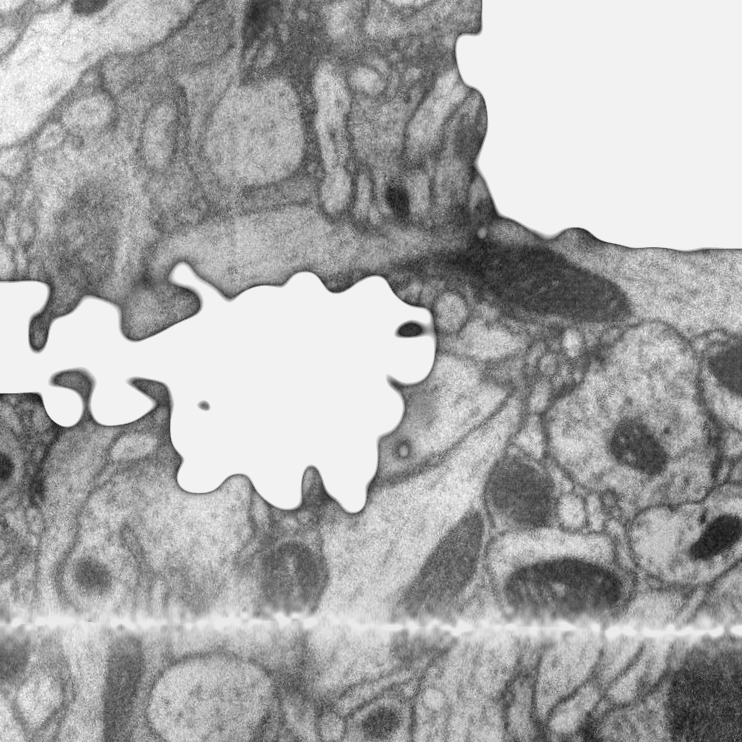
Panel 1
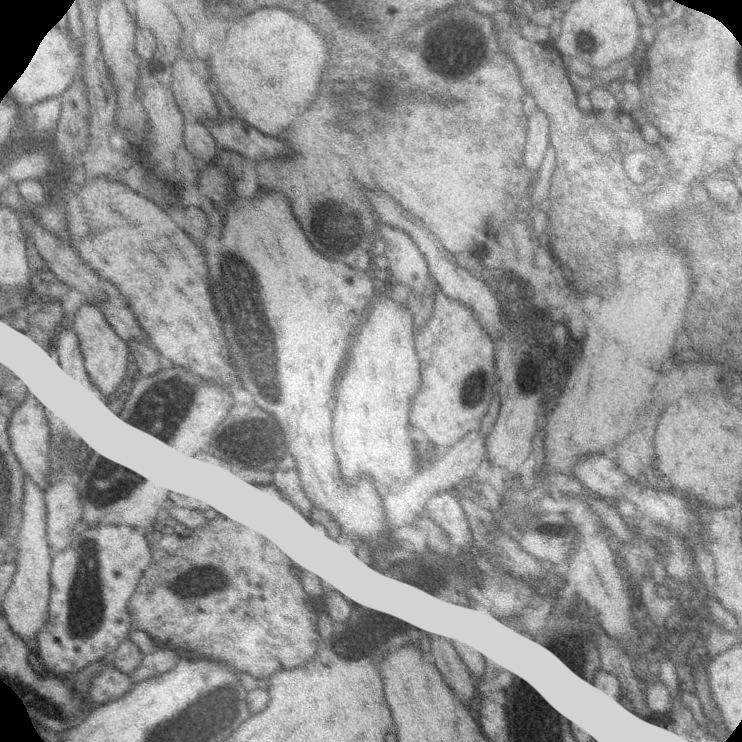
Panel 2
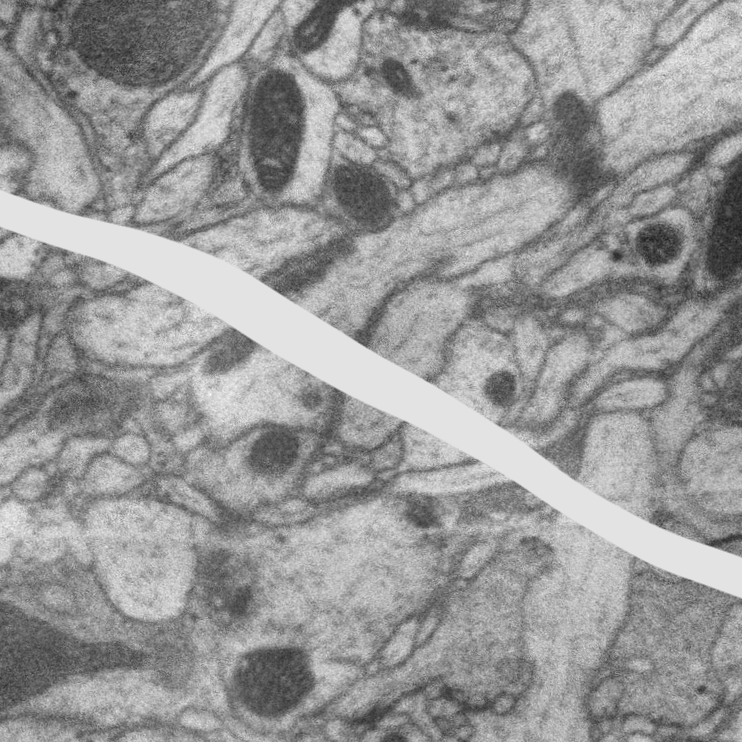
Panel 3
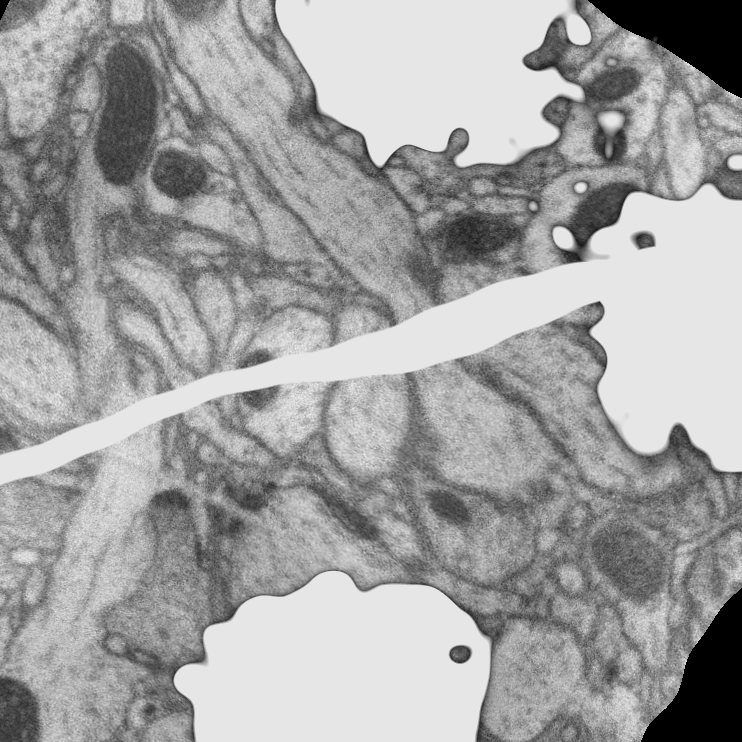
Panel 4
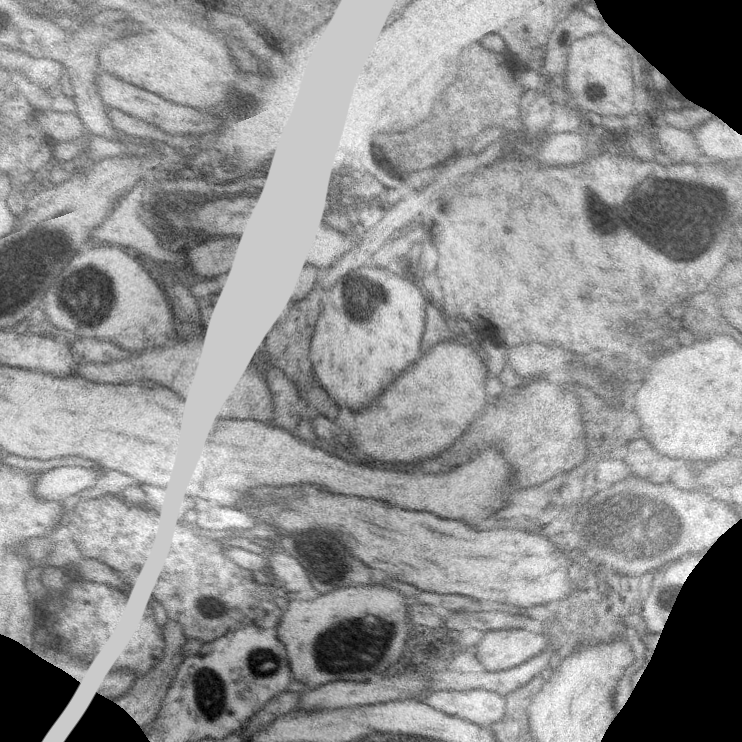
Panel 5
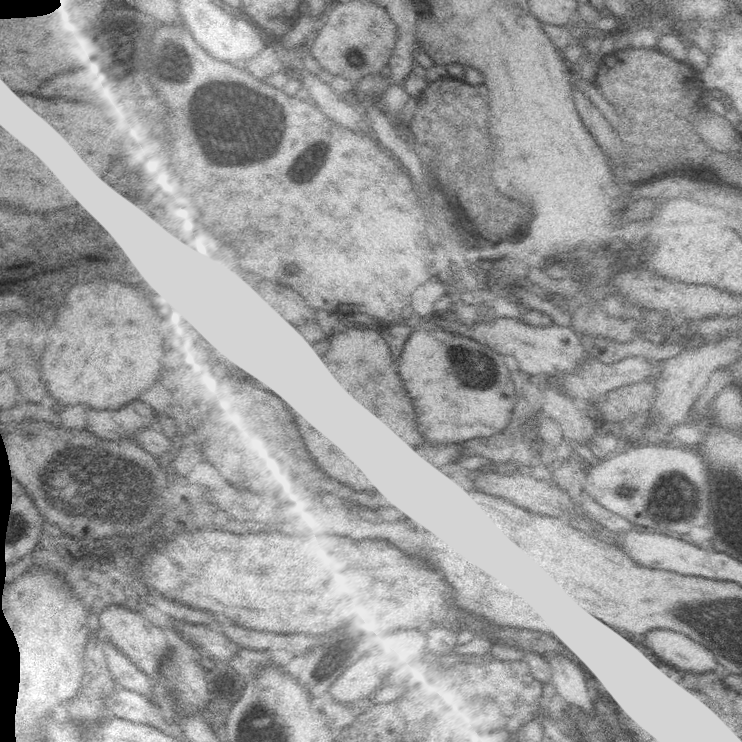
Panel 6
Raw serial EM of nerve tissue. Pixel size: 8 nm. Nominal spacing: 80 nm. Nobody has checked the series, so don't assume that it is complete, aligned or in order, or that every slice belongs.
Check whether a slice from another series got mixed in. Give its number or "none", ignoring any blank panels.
none

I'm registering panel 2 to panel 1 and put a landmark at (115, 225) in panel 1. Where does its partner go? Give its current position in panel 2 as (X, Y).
(717, 269)

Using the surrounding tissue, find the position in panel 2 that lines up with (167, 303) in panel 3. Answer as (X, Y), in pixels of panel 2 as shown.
(154, 297)

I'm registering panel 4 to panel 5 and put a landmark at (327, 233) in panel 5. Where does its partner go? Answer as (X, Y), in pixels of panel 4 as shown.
(196, 371)

